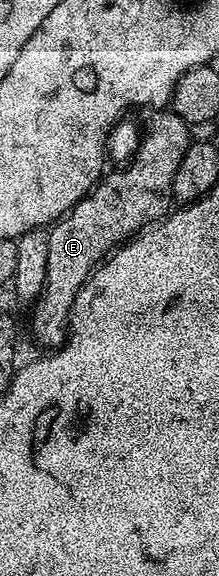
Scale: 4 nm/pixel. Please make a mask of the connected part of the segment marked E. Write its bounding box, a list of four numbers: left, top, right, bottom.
[31,110,193,350]

